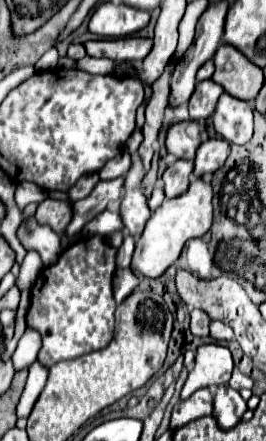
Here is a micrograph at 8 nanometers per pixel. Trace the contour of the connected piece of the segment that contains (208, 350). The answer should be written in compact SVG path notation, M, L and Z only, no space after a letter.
M216 343L200 345L196 351L196 365L188 373L188 379L182 387L180 397L186 399L194 391L204 389L204 387L226 385L232 377L232 369L234 369L232 353L226 347L216 345Z

